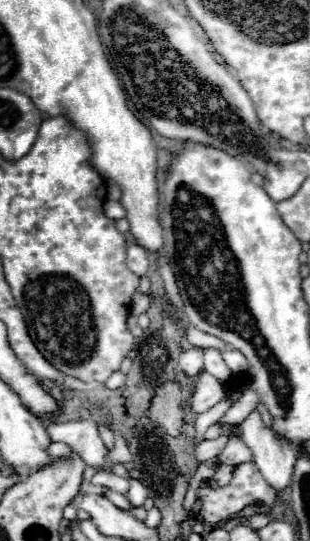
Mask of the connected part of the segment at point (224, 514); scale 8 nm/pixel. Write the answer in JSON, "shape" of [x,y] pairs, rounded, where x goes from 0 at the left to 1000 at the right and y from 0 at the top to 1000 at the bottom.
{"shape":[[[819,856],[761,860],[755,874],[748,874],[748,889],[729,900],[677,900],[671,889],[658,889],[645,896],[632,919],[652,926],[645,956],[658,967],[677,967],[677,970],[710,970],[723,963],[735,963],[748,952],[774,948],[787,937],[806,937],[826,930],[845,930],[852,937],[884,937],[884,930],[890,930],[890,908],[845,885],[845,878]]]}

